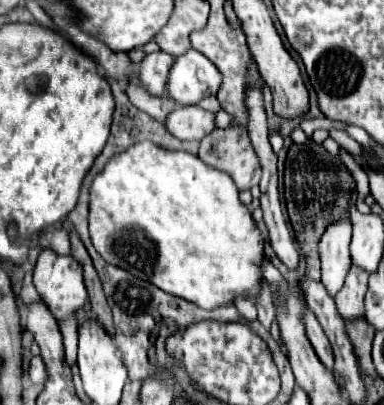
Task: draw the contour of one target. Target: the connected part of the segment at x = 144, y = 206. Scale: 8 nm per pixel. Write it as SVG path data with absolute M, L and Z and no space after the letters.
M141 141L141 143L131 145L127 151L115 155L115 157L105 165L105 169L93 179L93 185L91 185L91 203L89 203L89 231L91 231L91 239L93 239L95 249L99 251L99 255L101 255L107 263L119 265L121 269L129 271L131 275L141 277L141 279L145 279L145 281L157 285L157 287L163 289L165 293L173 293L173 295L177 295L177 297L181 297L181 299L187 299L187 301L199 305L201 309L213 311L213 309L217 309L217 307L233 305L235 297L255 299L255 297L259 295L261 279L263 279L261 265L263 265L263 261L265 261L265 239L263 239L263 233L259 231L257 223L253 221L253 215L251 215L249 207L239 201L239 191L237 191L233 179L231 179L229 175L225 175L223 171L205 165L199 157L195 157L195 155L191 155L191 153L187 153L187 151L167 151L167 149L157 147L157 145L153 145L153 143Z

